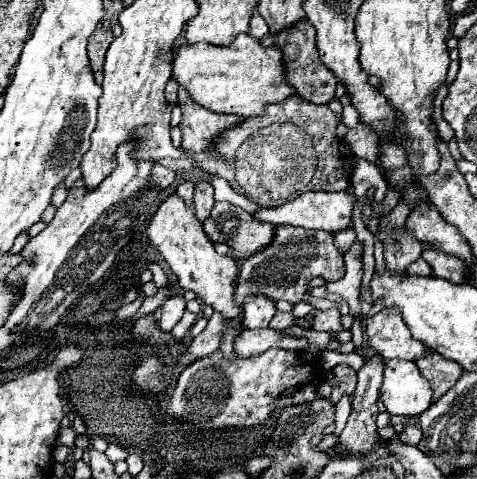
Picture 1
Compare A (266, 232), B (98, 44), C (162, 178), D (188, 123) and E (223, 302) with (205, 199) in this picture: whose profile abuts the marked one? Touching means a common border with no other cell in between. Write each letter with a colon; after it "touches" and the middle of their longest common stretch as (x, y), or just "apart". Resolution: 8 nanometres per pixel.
A: touches (210, 210)
B: apart
C: apart
D: apart
E: touches (195, 214)

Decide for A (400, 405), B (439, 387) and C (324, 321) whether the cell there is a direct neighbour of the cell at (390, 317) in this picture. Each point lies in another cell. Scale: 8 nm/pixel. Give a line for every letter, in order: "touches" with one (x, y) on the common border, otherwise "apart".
A: touches (401, 359)
B: touches (423, 356)
C: apart

